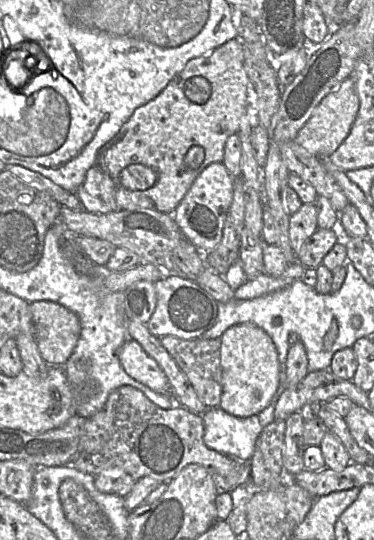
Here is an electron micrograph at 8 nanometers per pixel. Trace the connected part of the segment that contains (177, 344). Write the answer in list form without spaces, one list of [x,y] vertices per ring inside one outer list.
[[[162,336],[159,342],[175,360],[200,401],[208,409],[218,407],[222,396],[220,339],[182,339],[175,336]]]

